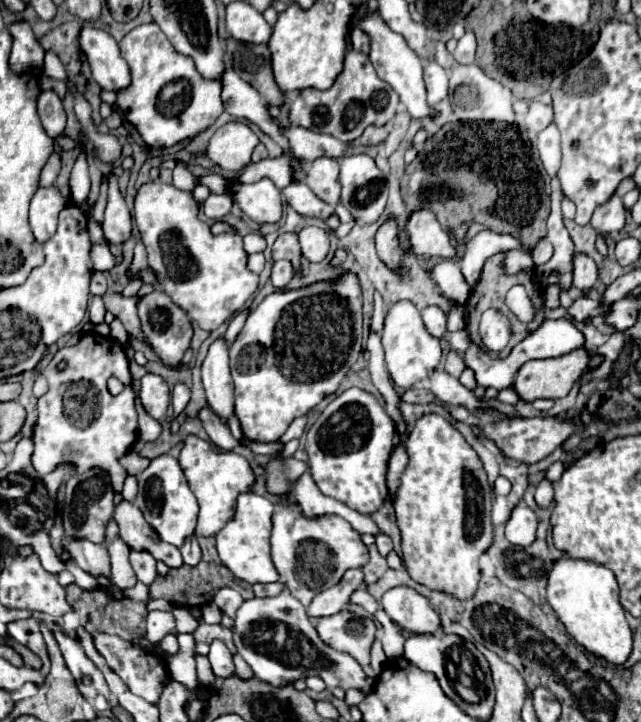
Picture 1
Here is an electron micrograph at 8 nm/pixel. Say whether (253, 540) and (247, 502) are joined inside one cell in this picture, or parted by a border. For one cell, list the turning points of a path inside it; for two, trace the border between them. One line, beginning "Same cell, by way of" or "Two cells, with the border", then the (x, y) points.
Same cell, by way of (246, 521)

